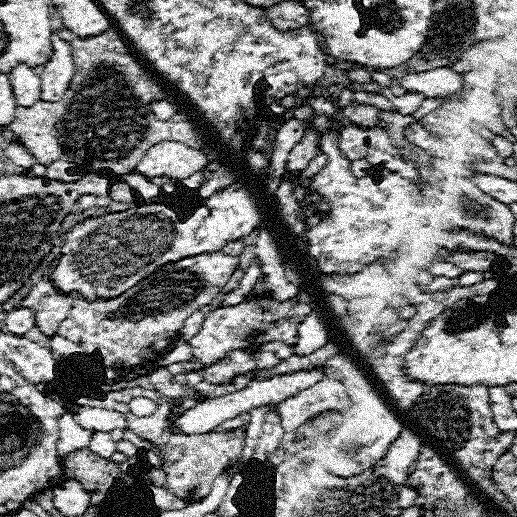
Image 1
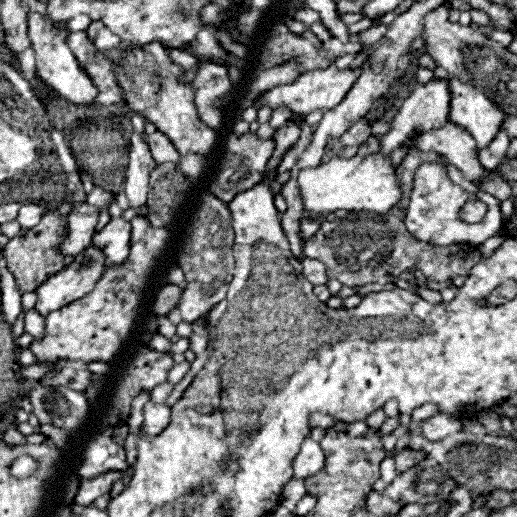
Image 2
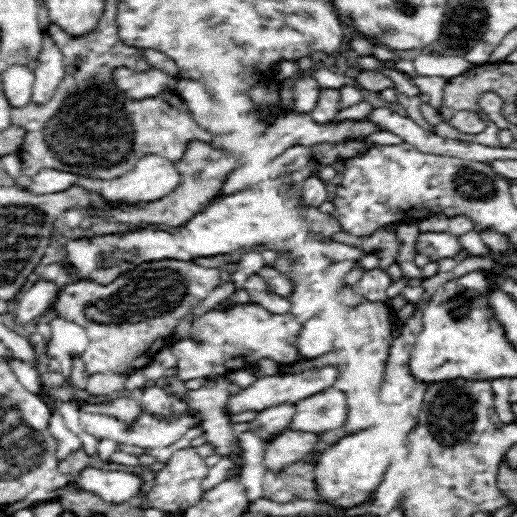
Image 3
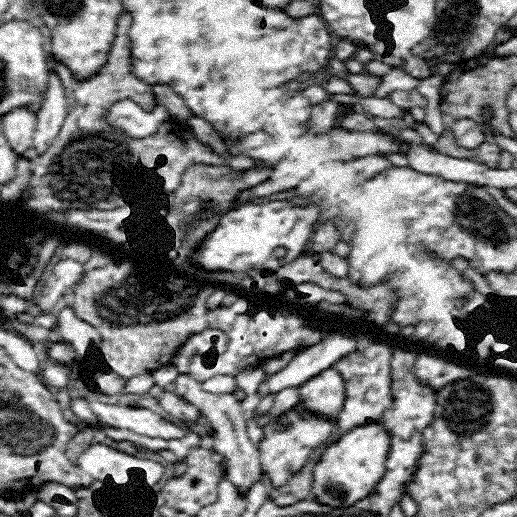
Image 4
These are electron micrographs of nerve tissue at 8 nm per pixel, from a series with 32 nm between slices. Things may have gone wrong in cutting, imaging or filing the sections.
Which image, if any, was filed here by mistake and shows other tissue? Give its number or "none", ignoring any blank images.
2

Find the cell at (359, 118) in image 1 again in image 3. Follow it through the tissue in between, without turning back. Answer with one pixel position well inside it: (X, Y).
(373, 81)

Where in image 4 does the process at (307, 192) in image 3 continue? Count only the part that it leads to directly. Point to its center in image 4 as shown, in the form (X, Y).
(327, 239)

